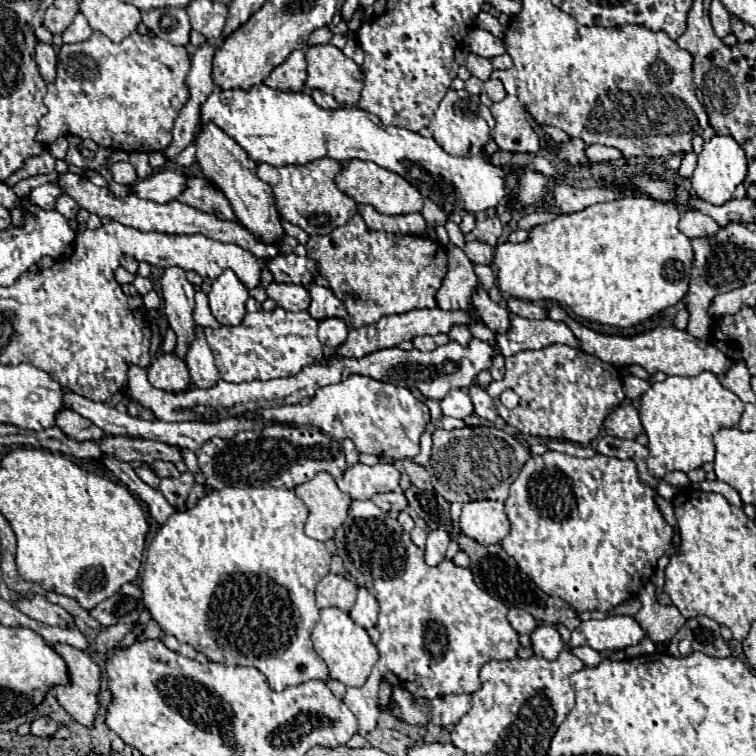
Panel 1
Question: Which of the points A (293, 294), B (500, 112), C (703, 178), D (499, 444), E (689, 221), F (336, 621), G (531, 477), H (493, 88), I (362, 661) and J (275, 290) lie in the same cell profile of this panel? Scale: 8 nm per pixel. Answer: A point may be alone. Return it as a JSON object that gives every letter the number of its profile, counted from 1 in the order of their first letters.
{"A":1,"B":2,"C":3,"D":4,"E":5,"F":6,"G":7,"H":8,"I":6,"J":1}

